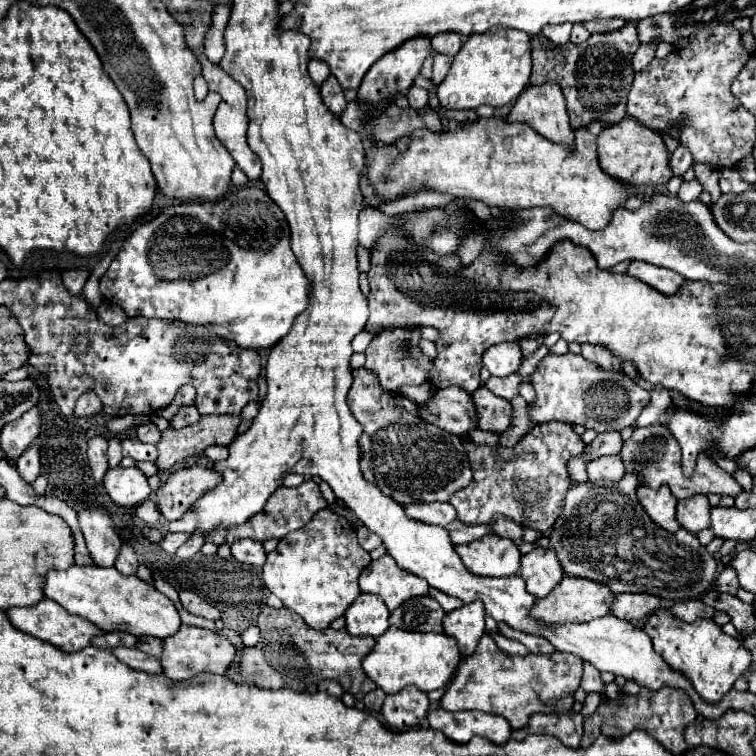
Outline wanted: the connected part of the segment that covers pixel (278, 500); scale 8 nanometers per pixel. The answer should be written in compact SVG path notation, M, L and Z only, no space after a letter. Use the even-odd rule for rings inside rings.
M313 480L303 482L297 488L283 488L281 486L267 500L263 512L257 512L257 516L249 518L245 524L239 524L239 528L229 530L229 542L239 540L239 538L251 538L251 540L257 540L257 542L265 542L269 538L283 538L289 532L303 528L315 516L315 512L325 508L325 506L327 506L327 500L323 498L323 494L319 490L319 484L313 482Z

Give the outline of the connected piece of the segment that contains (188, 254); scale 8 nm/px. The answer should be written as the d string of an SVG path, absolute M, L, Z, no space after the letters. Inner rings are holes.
M243 186L237 190L227 192L225 200L221 200L221 204L177 204L177 206L169 206L165 208L157 218L139 224L129 238L125 238L119 254L113 258L113 262L109 264L109 270L105 272L105 276L99 280L99 290L103 294L105 300L109 300L111 304L119 304L127 316L145 316L145 318L163 318L163 320L183 320L189 324L209 324L207 328L211 328L217 336L225 338L225 340L233 340L241 346L249 346L249 348L271 348L273 344L277 344L277 340L281 340L281 336L285 336L285 332L289 332L293 320L297 314L301 314L307 306L309 306L309 298L311 298L311 286L309 280L303 272L303 268L299 266L297 258L291 252L289 246L289 224L285 220L285 214L281 212L281 208L265 194L263 188L257 186Z

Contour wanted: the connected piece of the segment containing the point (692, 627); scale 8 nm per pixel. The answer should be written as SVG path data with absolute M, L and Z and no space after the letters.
M661 608L649 614L643 632L651 638L655 652L659 652L675 672L681 672L709 704L719 702L751 664L749 650L743 648L741 640L727 636L713 620L695 620L689 624L677 618L669 608Z

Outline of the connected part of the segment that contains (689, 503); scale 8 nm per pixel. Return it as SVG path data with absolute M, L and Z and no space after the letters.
M693 496L677 502L677 520L679 524L689 530L691 534L697 534L705 528L709 528L709 500L707 496Z

